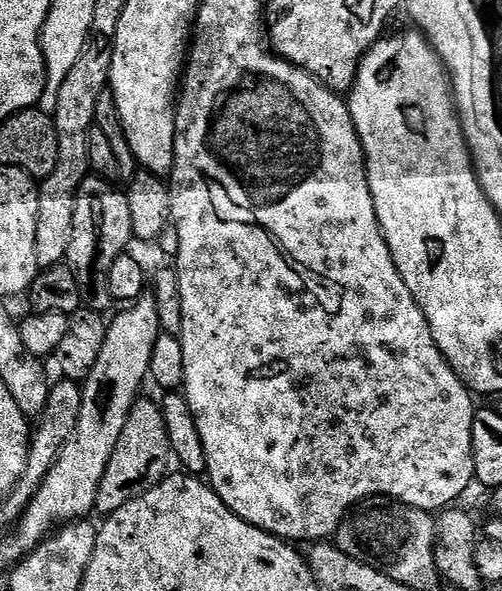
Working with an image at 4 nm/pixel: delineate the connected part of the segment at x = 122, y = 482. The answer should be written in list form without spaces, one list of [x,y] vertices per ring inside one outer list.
[[[146,397],[138,398],[137,404],[127,417],[127,425],[123,425],[123,433],[115,445],[115,453],[111,453],[111,461],[107,465],[107,473],[103,473],[103,481],[99,485],[99,497],[96,510],[102,516],[115,513],[115,509],[123,509],[127,501],[139,497],[144,491],[150,491],[157,483],[161,483],[170,474],[171,452],[167,425],[163,425],[163,413],[156,402]]]

